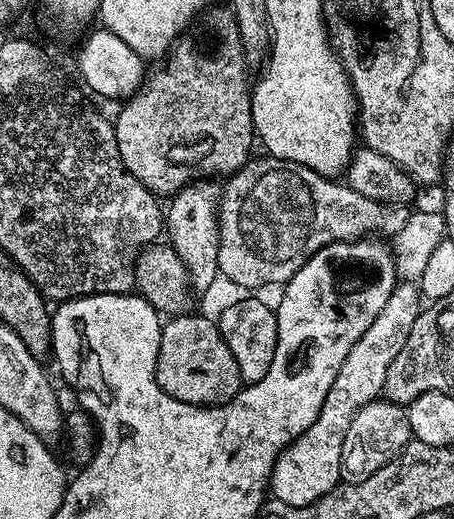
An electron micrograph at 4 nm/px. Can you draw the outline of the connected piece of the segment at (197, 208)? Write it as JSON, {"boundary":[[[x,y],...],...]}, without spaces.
{"boundary":[[[197,180],[188,183],[177,194],[171,195],[169,206],[166,206],[166,238],[178,252],[182,264],[186,264],[188,283],[193,291],[208,290],[215,284],[220,274],[218,252],[220,251],[220,216],[218,199],[222,194],[221,187],[215,186],[212,180]]]}

